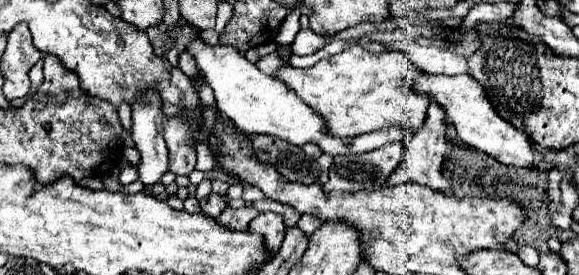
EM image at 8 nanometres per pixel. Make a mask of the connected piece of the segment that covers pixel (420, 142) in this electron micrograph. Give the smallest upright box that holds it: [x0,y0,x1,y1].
[388,105,452,195]

